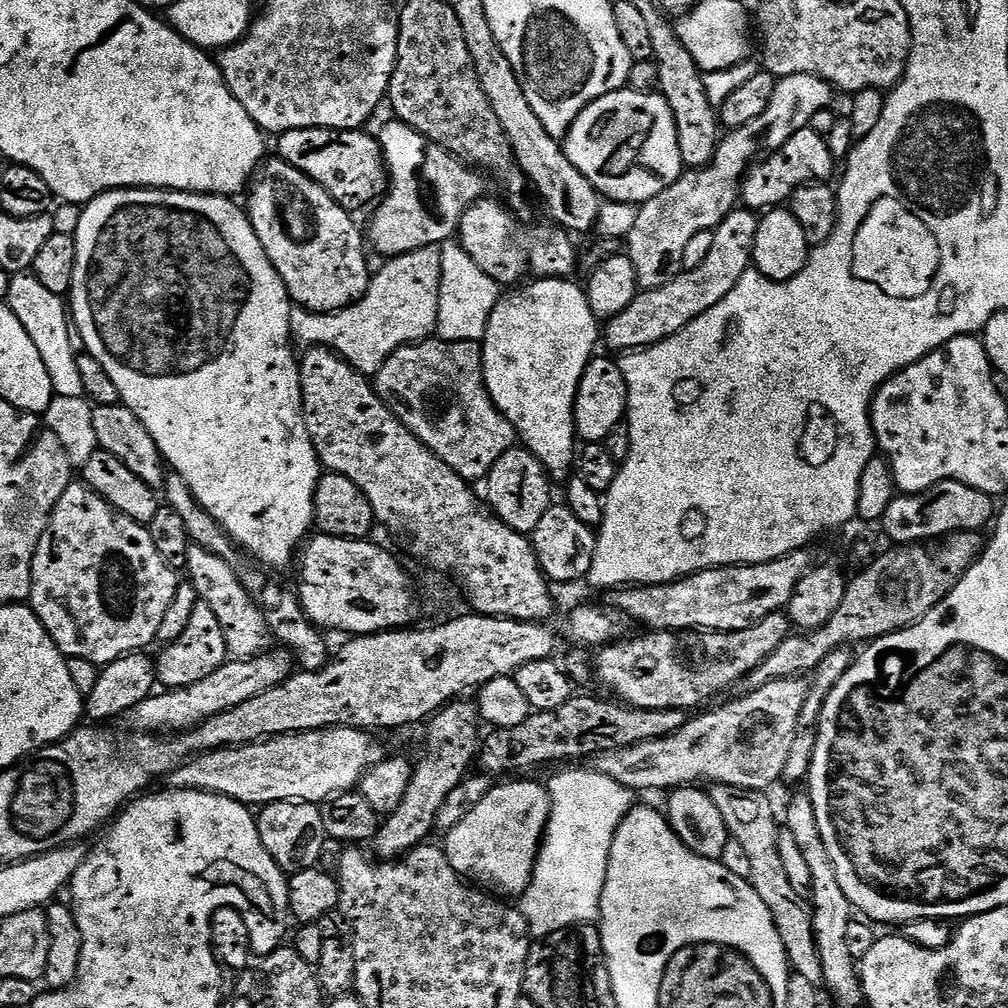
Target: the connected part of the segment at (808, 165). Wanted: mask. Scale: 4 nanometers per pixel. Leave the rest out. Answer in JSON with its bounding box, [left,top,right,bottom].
[740,126,838,210]

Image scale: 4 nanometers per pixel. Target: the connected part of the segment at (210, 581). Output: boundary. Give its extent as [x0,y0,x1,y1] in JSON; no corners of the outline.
[184,542,270,658]

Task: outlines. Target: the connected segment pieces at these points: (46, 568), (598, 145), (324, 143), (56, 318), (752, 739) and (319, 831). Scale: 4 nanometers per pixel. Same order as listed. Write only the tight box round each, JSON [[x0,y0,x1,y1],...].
[[30,482,182,666],[563,86,685,204],[279,128,390,204],[6,270,84,396],[590,676,808,794],[256,800,326,874]]

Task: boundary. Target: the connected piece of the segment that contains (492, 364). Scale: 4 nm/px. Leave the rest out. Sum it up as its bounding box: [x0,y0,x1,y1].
[482,278,598,482]

